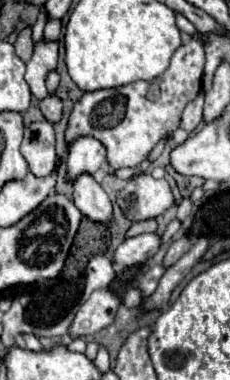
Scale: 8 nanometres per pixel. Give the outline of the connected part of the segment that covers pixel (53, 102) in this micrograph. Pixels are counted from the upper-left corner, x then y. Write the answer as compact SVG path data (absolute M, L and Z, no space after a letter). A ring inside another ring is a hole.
M48 96L40 102L40 110L48 122L56 122L62 116L62 102L58 96Z

